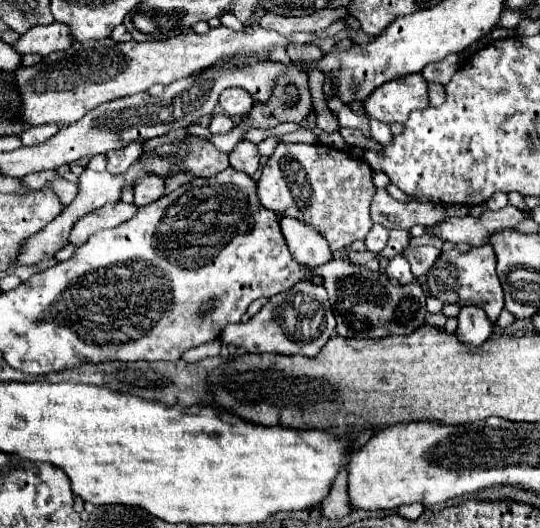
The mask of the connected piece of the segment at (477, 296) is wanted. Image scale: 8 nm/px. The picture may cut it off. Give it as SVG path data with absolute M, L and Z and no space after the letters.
M480 246L480 248L470 248L468 252L442 252L436 264L432 266L430 274L426 276L430 284L430 294L440 298L442 302L460 302L462 306L474 304L486 310L488 318L492 322L498 320L502 308L504 308L504 296L502 296L502 286L500 280L496 278L496 254L492 246Z

